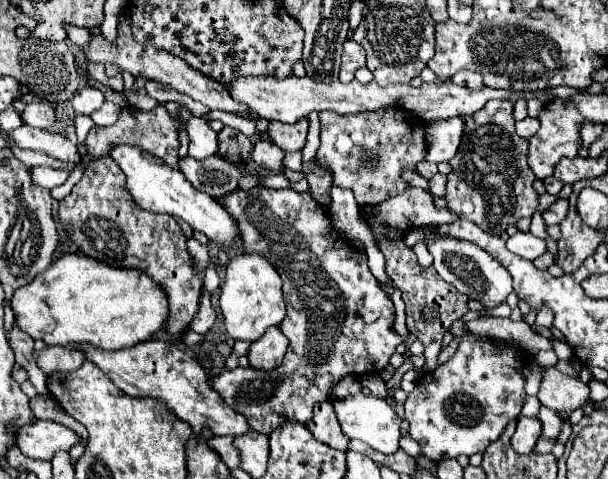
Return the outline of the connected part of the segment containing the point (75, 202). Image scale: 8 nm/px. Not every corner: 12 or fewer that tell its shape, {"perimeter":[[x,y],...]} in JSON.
{"perimeter":[[109,156],[59,203],[87,255],[139,269],[179,339],[203,273],[171,215],[139,209]]}

